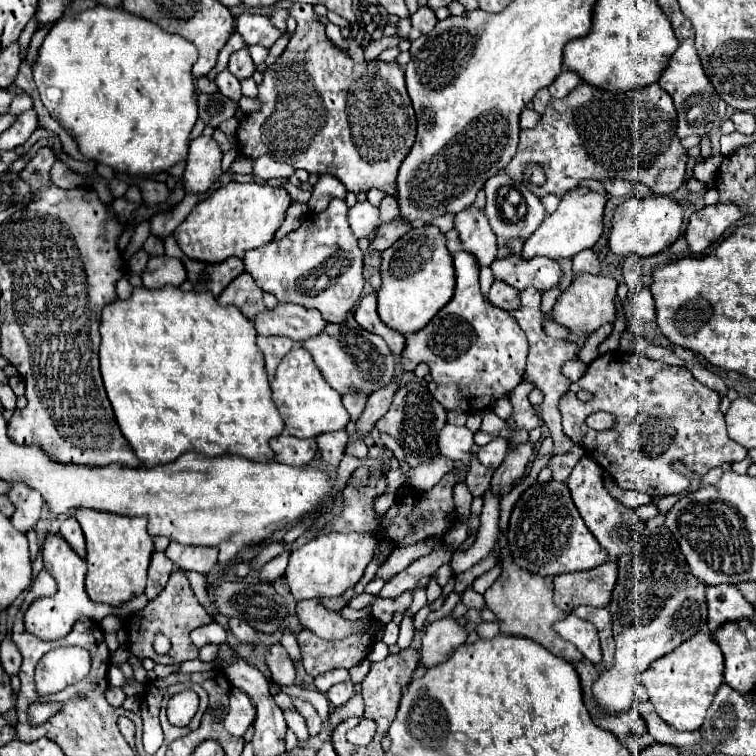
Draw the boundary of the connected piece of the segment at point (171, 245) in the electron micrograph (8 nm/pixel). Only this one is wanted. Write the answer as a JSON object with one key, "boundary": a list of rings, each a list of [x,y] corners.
{"boundary":[[[172,235],[164,241],[164,247],[166,247],[166,255],[178,257],[180,261],[184,261],[186,271],[188,271],[188,279],[192,281],[194,291],[208,291],[210,289],[214,293],[214,297],[218,297],[228,287],[230,281],[234,281],[238,275],[244,273],[242,259],[234,259],[234,257],[230,257],[218,265],[202,265],[200,261],[190,261],[184,253],[180,253]]]}

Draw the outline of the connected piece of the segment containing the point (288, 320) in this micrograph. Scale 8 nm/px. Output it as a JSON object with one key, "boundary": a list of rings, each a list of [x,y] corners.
{"boundary":[[[278,303],[276,309],[266,309],[254,325],[258,335],[284,335],[296,343],[304,343],[320,335],[328,323],[316,309]]]}

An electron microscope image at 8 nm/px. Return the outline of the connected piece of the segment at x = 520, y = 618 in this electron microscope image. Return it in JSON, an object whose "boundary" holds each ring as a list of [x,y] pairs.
{"boundary":[[[504,547],[500,565],[502,565],[500,577],[484,593],[484,599],[486,599],[488,609],[492,613],[496,613],[496,617],[498,617],[500,631],[504,635],[516,635],[516,637],[532,639],[532,641],[544,645],[550,653],[562,657],[564,661],[570,661],[572,663],[572,661],[582,659],[582,655],[578,653],[578,649],[572,643],[564,641],[552,629],[552,625],[556,621],[560,621],[562,617],[566,617],[566,611],[562,611],[560,607],[554,607],[554,601],[552,601],[552,579],[550,577],[536,575],[536,573],[530,573],[528,569],[518,567],[514,563],[514,557],[512,557],[512,553],[510,553],[508,547]]]}

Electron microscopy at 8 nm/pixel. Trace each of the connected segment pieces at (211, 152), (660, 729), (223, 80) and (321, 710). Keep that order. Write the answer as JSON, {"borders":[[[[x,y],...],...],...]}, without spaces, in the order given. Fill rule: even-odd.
{"borders":[[[[200,135],[190,143],[190,155],[184,171],[186,193],[206,193],[222,175],[222,151],[212,137]]],[[[650,701],[638,705],[636,709],[642,713],[642,717],[644,717],[646,725],[648,725],[648,733],[650,733],[656,741],[662,741],[662,743],[666,743],[666,745],[678,745],[678,747],[688,745],[688,747],[690,747],[690,745],[698,743],[700,737],[702,737],[700,731],[688,731],[688,733],[684,733],[684,731],[678,731],[678,729],[666,725],[666,723],[656,715],[656,711],[654,711],[654,707],[652,707]]],[[[228,69],[222,71],[222,73],[216,77],[216,85],[218,85],[220,93],[226,95],[226,97],[230,97],[232,101],[238,101],[238,99],[242,97],[242,93],[240,93],[240,81],[238,81]]],[[[297,685],[284,686],[281,690],[290,696],[310,702],[317,710],[321,720],[326,722],[330,716],[330,704],[325,695],[317,690],[306,690]]]]}

